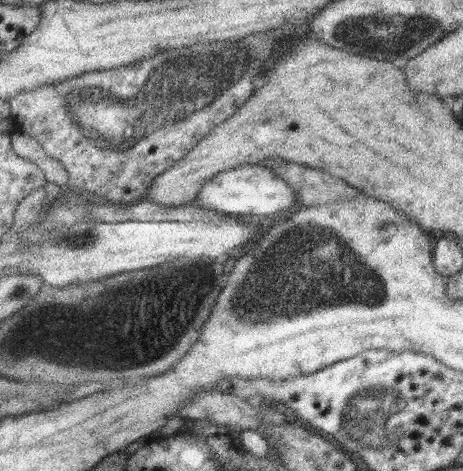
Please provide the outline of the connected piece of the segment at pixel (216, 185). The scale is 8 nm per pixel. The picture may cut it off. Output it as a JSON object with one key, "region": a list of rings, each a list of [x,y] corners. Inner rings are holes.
{"region":[[[258,164],[236,166],[214,174],[200,186],[196,197],[200,208],[238,215],[249,220],[254,220],[254,216],[284,214],[299,204],[294,197],[294,189],[290,189],[286,181],[276,177],[272,169],[266,169],[264,165]]]}

